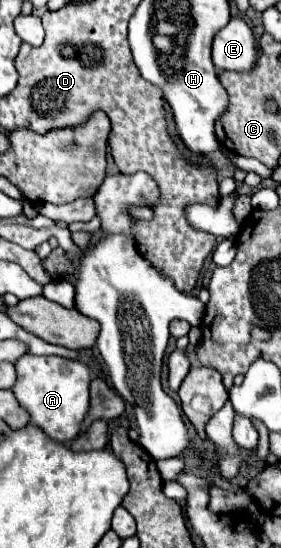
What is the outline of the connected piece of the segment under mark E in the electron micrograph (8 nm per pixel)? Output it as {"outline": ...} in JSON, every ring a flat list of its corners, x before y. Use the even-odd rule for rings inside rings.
{"outline":[[231,18,231,22,215,34,211,56,217,70,243,72,253,68,257,62,257,40,243,18]]}

